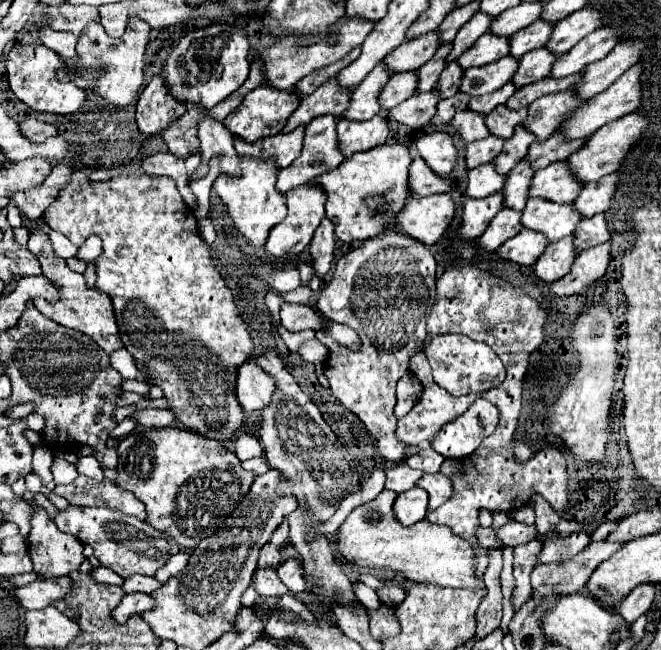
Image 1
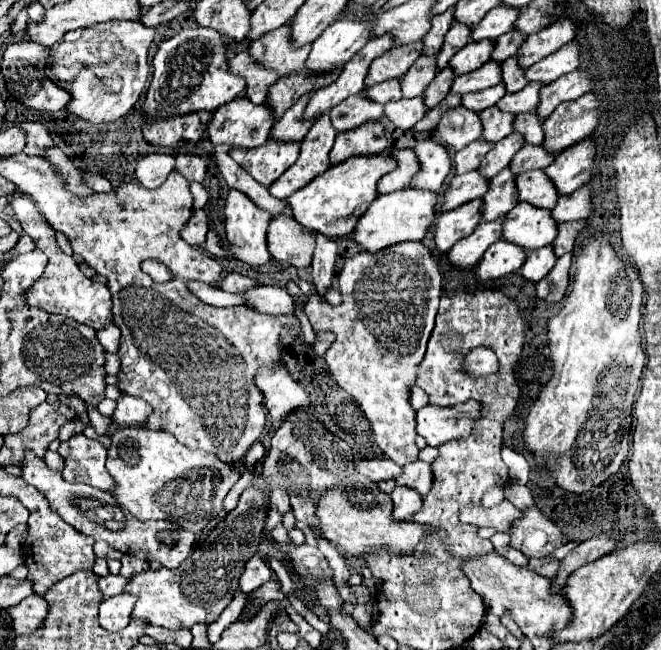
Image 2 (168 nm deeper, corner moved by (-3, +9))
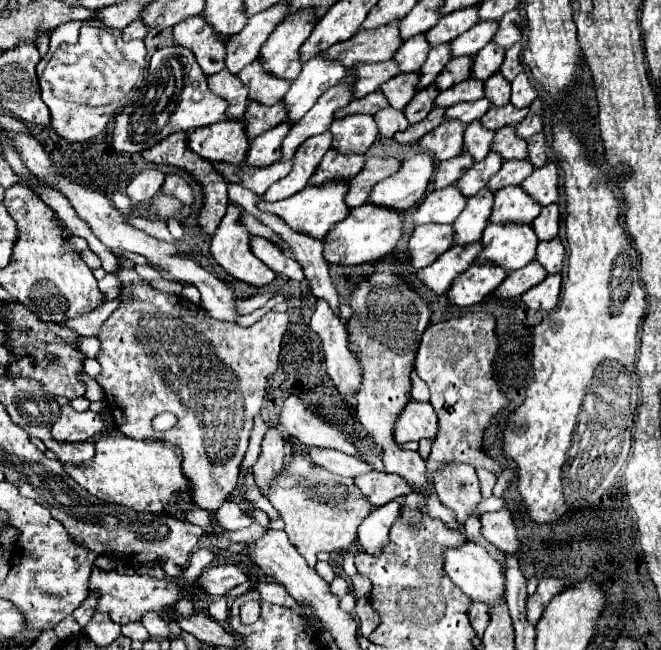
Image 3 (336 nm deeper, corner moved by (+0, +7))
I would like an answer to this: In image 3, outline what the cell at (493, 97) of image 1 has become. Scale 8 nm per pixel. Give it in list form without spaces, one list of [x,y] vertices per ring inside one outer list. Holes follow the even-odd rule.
[[[476,100],[476,102],[460,102],[456,106],[450,106],[444,112],[444,120],[460,120],[462,124],[470,124],[474,120],[478,120],[486,110],[488,110],[488,100]]]

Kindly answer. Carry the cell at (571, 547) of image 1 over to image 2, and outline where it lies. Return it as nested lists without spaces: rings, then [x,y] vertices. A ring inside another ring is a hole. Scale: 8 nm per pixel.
[[[537,506],[529,508],[511,530],[511,546],[521,550],[527,558],[549,556],[567,542],[569,538],[563,530]]]

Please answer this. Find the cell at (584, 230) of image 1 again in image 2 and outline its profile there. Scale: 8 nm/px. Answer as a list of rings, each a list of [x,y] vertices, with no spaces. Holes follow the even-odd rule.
[[[575,220],[575,222],[559,224],[559,236],[553,242],[555,254],[563,256],[565,252],[571,252],[575,242],[577,242],[577,238],[579,238],[579,234],[585,230],[585,226],[587,226],[585,220]]]

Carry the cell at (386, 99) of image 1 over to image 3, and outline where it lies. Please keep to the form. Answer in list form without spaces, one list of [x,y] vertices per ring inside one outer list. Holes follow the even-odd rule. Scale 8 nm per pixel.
[[[380,90],[360,98],[360,100],[352,100],[346,108],[340,108],[334,112],[334,118],[344,118],[350,114],[376,114],[378,110],[386,108],[388,100],[384,98],[384,94],[380,94]]]

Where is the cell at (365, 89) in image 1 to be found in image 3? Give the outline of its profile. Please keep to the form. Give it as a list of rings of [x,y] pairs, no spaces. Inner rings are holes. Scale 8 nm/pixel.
[[[362,114],[334,120],[330,132],[334,136],[332,148],[338,154],[366,154],[378,136],[374,118]]]

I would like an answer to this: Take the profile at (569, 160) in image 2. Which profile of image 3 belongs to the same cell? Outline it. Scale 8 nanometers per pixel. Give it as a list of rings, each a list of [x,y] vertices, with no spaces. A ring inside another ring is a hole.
[[[554,162],[534,170],[522,184],[524,192],[538,202],[540,206],[548,206],[558,200],[558,168]]]

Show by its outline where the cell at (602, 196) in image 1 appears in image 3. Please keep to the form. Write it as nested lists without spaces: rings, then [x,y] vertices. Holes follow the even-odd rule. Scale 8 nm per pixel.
[[[558,204],[544,206],[538,218],[532,220],[532,230],[540,238],[540,242],[554,240],[558,236]]]

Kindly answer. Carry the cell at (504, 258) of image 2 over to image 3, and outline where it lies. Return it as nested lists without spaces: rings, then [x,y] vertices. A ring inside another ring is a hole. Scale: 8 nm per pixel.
[[[472,264],[466,272],[462,272],[452,284],[448,294],[448,302],[460,308],[478,304],[484,296],[496,290],[500,282],[506,278],[506,270],[492,270],[492,266],[476,266]]]

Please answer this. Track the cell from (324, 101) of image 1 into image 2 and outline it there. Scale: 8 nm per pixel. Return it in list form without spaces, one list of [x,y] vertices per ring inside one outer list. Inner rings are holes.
[[[303,94],[277,122],[275,128],[271,130],[271,138],[273,140],[283,140],[283,142],[291,142],[291,140],[303,140],[303,136],[307,134],[309,126],[315,122],[313,120],[303,120],[303,112],[307,108],[311,94]]]

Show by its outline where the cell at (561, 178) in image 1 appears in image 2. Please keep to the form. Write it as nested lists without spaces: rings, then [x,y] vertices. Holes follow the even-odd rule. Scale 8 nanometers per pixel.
[[[531,170],[531,172],[519,174],[517,188],[519,188],[519,200],[539,208],[553,210],[559,200],[559,192],[553,180],[543,170]]]

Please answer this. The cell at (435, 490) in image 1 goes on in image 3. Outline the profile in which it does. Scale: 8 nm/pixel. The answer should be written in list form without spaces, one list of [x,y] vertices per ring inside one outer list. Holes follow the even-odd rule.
[[[376,470],[358,474],[354,478],[354,484],[358,486],[360,494],[370,502],[372,508],[380,508],[410,492],[408,484],[400,476],[384,474],[384,472],[376,472]]]

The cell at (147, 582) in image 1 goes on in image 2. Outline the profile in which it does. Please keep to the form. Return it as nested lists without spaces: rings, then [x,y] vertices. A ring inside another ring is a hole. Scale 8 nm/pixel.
[[[109,574],[107,578],[101,578],[99,580],[99,584],[101,584],[101,592],[103,592],[103,596],[105,598],[109,598],[109,596],[115,596],[115,594],[121,594],[123,590],[125,590],[125,584],[129,582],[129,578],[125,578],[125,576],[113,576],[113,574]]]

